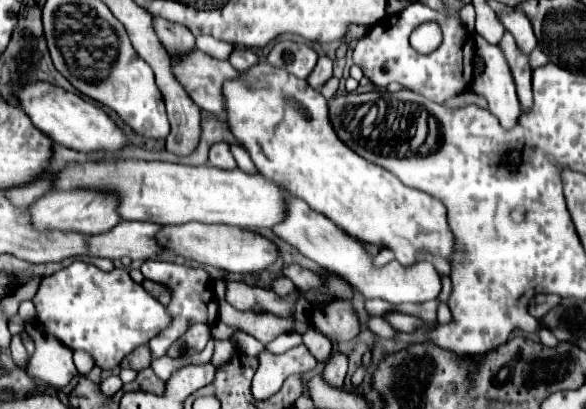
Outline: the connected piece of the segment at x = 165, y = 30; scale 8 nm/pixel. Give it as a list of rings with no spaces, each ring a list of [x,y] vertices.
[[[153,17],[153,27],[159,41],[171,55],[179,55],[195,49],[195,37],[191,35],[191,31],[187,31],[185,25],[173,25],[163,17]]]

